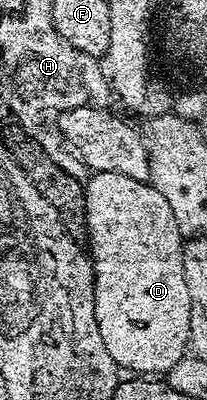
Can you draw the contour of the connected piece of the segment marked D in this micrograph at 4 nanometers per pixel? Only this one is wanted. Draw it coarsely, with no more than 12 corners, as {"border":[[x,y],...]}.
{"border":[[84,182],[94,312],[121,371],[190,350],[185,239],[166,196]]}

